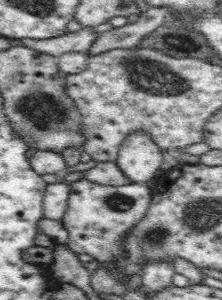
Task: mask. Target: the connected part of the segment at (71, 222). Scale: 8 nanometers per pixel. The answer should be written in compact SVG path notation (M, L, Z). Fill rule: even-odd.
M80 178L69 185L69 199L67 209L64 213L63 225L68 232L67 246L77 254L90 255L98 261L101 267L106 267L111 271L111 267L119 267L117 257L122 257L125 261L125 247L123 239L135 229L135 225L141 223L143 216L147 213L151 203L153 190L144 183L133 182L129 185L103 185L93 183L88 179Z

